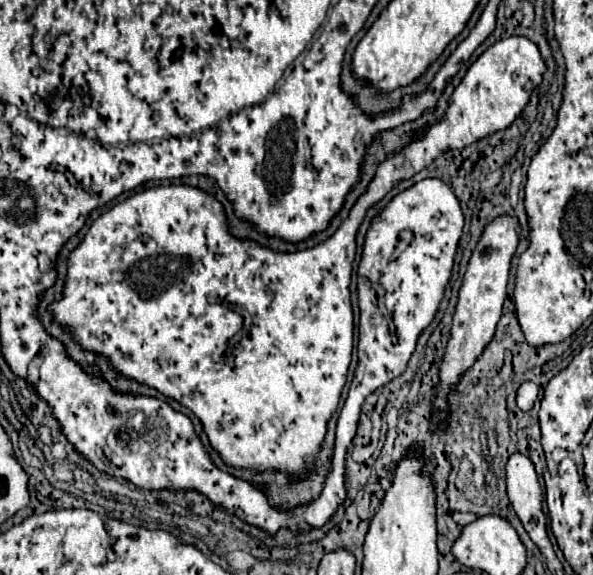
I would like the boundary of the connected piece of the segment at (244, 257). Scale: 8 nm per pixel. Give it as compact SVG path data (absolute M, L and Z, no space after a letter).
M507 37L507 39L497 41L493 47L489 47L483 55L477 57L477 61L463 75L461 83L453 89L451 101L449 101L449 107L447 107L443 119L429 125L429 129L421 137L415 135L401 151L397 151L395 155L381 161L377 165L375 177L367 185L367 191L351 207L351 211L349 211L347 219L341 223L341 227L329 239L325 239L323 243L319 243L311 249L299 249L295 253L277 253L269 247L263 247L261 243L241 241L241 239L233 237L229 233L223 203L219 203L211 193L201 191L191 185L167 185L167 187L159 185L159 187L135 193L135 195L127 197L125 201L121 201L119 205L115 205L111 211L103 213L97 221L93 221L93 225L89 227L81 245L75 251L71 251L71 255L67 259L69 277L67 277L67 285L63 291L63 299L51 305L51 313L59 323L65 323L71 327L71 335L75 339L79 339L79 343L85 349L103 347L103 355L107 359L111 359L113 367L119 373L133 377L139 383L145 383L145 385L157 389L159 393L177 399L181 405L189 407L201 419L211 445L219 451L219 455L223 457L223 461L227 465L253 467L257 471L279 469L279 471L293 473L293 465L309 465L315 459L315 453L321 447L325 431L327 431L327 421L331 419L331 415L335 413L335 409L339 405L341 389L347 379L347 367L351 363L351 349L353 349L353 311L351 311L351 299L349 299L351 263L355 259L355 247L357 247L355 235L357 235L357 229L365 217L365 211L373 203L377 203L395 183L399 183L401 179L409 179L417 171L427 167L435 159L435 153L445 153L449 149L463 149L463 147L467 147L467 145L471 145L471 143L475 143L495 131L507 129L515 121L515 117L523 111L523 107L527 105L529 95L541 83L543 73L545 73L545 63L541 59L541 53L539 53L537 45L533 41L529 41L527 37Z

